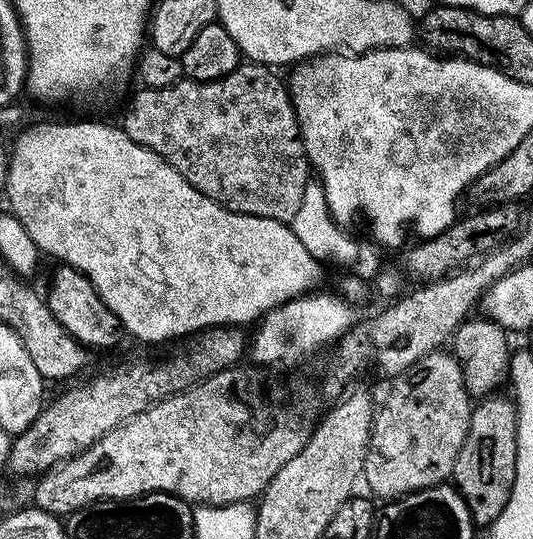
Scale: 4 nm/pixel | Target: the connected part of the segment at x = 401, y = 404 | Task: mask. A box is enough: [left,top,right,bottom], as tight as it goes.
[361,349,473,501]

